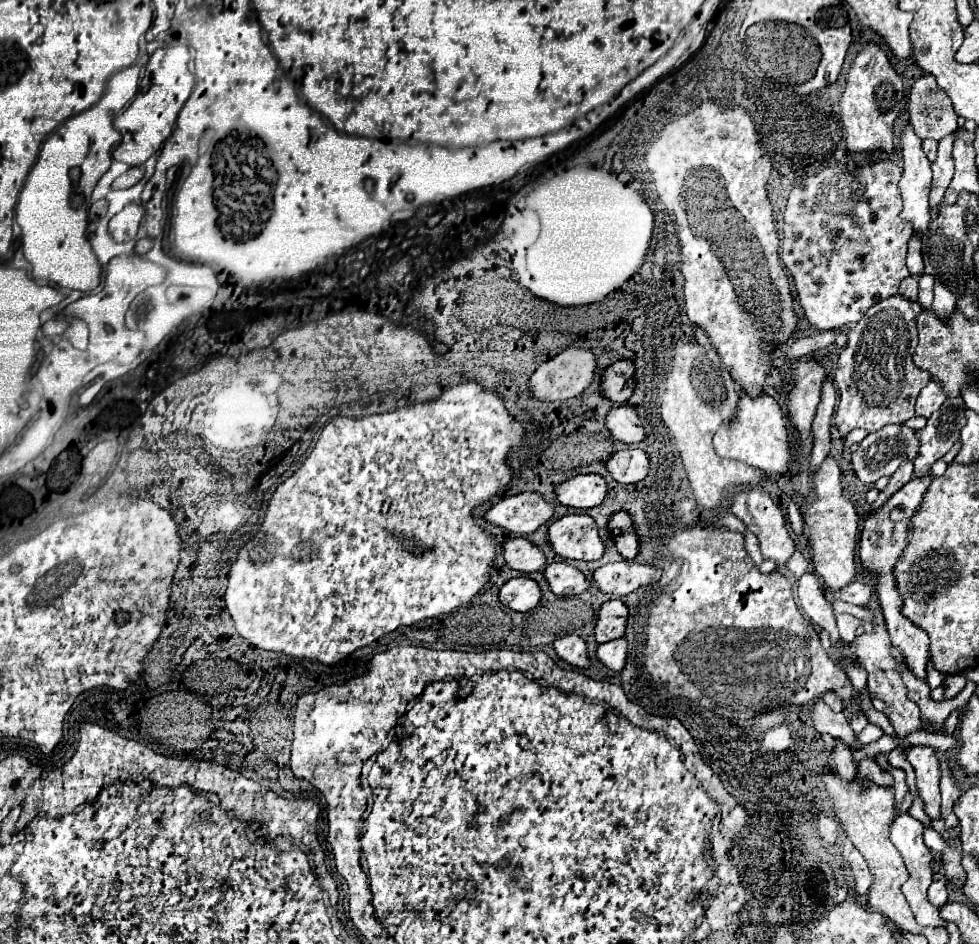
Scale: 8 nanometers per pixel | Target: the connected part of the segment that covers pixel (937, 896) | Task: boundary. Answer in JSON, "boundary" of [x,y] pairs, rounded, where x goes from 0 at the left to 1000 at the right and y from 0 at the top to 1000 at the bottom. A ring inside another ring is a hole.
{"boundary":[[[960,931],[960,933],[954,933],[950,938],[950,942],[948,942],[948,954],[952,954],[954,961],[962,961],[966,957],[966,952],[968,952],[968,948],[966,948],[966,935],[968,935],[966,931]]]}

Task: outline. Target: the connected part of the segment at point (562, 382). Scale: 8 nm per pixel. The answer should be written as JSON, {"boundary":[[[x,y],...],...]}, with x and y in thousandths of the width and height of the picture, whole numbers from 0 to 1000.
{"boundary":[[[580,368],[574,374],[570,374],[566,380],[554,385],[541,399],[539,410],[545,423],[550,425],[576,425],[582,421],[592,418],[607,401],[607,389],[609,389],[609,378],[603,374],[603,370],[590,370],[590,368]]]}

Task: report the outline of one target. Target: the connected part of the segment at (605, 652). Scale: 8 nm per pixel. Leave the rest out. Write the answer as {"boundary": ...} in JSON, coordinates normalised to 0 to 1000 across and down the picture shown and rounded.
{"boundary":[[[633,675],[633,677],[627,677],[627,679],[613,683],[613,688],[609,688],[609,696],[621,709],[635,711],[637,702],[639,702],[639,677]]]}

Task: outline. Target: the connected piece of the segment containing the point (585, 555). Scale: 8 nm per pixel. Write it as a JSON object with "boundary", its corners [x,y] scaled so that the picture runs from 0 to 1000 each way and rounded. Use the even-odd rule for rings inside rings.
{"boundary":[[[576,546],[560,558],[558,567],[566,586],[576,592],[607,594],[617,588],[617,575],[611,573],[611,560],[601,546]]]}

